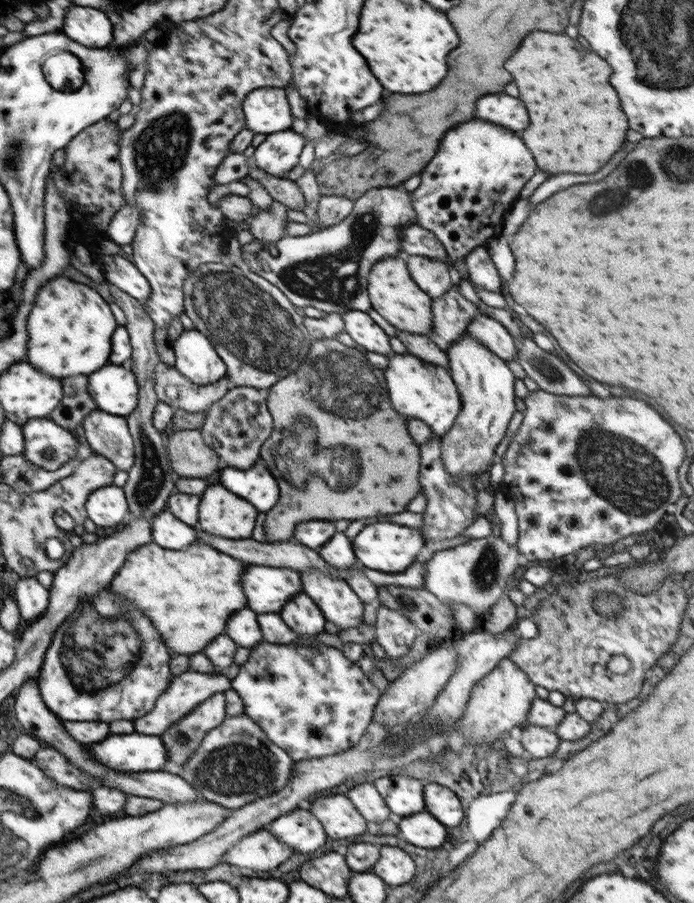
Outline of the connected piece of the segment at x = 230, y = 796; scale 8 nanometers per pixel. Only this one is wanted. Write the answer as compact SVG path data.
M246 715L226 717L220 727L209 730L189 761L176 770L206 801L229 810L280 792L291 777L295 761Z

